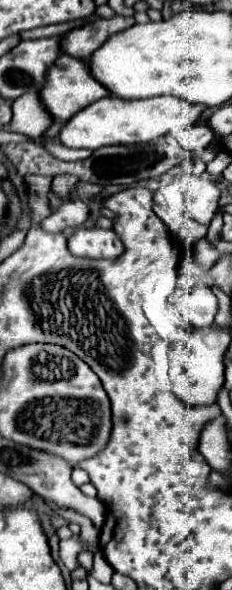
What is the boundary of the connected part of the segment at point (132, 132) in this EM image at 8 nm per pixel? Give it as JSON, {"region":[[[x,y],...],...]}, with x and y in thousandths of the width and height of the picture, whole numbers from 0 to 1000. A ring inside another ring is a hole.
{"region":[[[444,164],[341,192],[323,192],[254,222],[254,242],[297,253],[427,253],[453,246],[573,246],[625,242],[668,232],[694,232],[728,222],[797,219],[849,208],[875,178],[823,178],[806,171],[772,171],[763,164],[651,164],[651,168],[582,168],[539,171],[504,164]]]}

